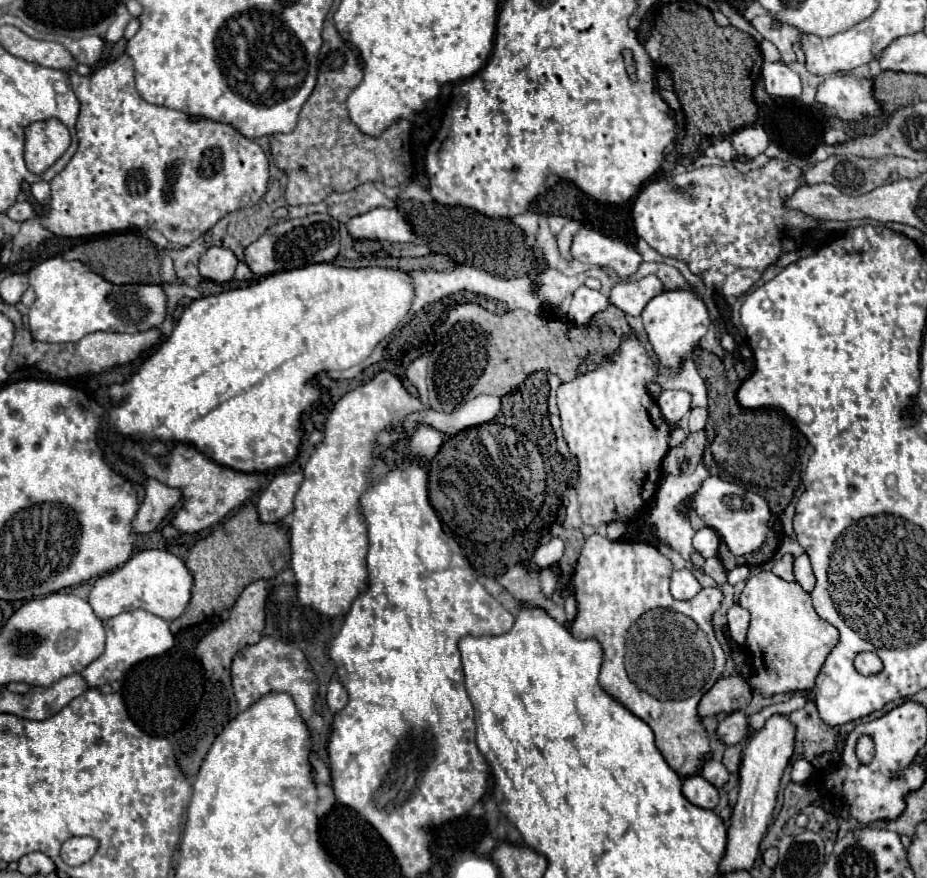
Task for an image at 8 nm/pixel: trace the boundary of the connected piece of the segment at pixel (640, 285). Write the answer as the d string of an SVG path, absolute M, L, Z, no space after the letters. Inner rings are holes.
M645 276L641 280L619 280L611 288L609 302L621 308L625 314L639 316L645 304L659 292L663 292L663 286L657 276Z

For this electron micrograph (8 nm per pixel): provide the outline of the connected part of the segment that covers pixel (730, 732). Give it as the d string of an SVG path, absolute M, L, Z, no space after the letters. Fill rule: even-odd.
M743 712L727 714L717 726L717 738L727 746L739 744L745 738L745 734L747 734L747 716Z

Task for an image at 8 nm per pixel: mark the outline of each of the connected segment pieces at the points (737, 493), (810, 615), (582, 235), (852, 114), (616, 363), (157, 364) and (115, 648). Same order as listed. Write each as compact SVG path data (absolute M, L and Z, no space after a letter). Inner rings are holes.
M709 476L701 482L693 498L693 508L701 516L705 526L713 528L725 540L731 554L743 556L761 548L767 534L767 522L771 516L765 498L753 492L747 492L745 488L733 482L725 482L725 480L719 480L717 476Z
M763 570L747 578L739 606L747 608L751 614L747 632L747 646L755 652L753 676L749 678L751 690L759 692L763 698L813 690L827 652L839 644L839 632L819 618L811 596L797 582L787 582Z
M581 228L571 240L571 254L579 262L597 264L615 270L621 278L631 276L641 264L641 254L633 248L627 248L621 242L609 240L603 234Z
M851 72L827 76L815 94L815 102L835 110L839 120L861 120L879 116L883 106L871 96L873 76L855 76Z
M631 330L621 336L619 348L601 362L593 362L591 356L585 356L585 360L579 364L579 374L557 388L557 408L563 438L569 446L569 452L579 462L579 512L583 522L589 526L607 526L611 520L631 522L655 496L661 478L661 466L669 452L669 440L673 432L671 424L663 418L657 400L649 392L649 384L653 384L657 376L657 364L647 356L639 334Z
M307 264L295 270L283 270L265 276L263 280L247 286L247 288L235 288L229 292L221 292L217 296L197 298L189 304L189 308L179 318L175 330L171 336L143 362L141 370L131 376L125 384L112 384L109 386L109 398L114 409L109 414L109 424L119 432L121 436L131 438L161 438L161 440L179 440L187 444L195 444L199 452L213 458L219 464L225 464L229 468L235 468L239 472L267 472L281 468L289 464L299 448L299 426L301 426L301 414L309 410L319 400L319 386L311 384L311 378L317 372L331 372L331 370L345 370L351 366L357 366L367 360L367 356L375 350L375 346L389 336L399 322L407 316L411 308L411 300L415 298L415 288L411 284L411 274L397 270L397 268L381 268L381 266L367 266L367 268L343 268L335 264Z
M127 610L127 612L107 620L105 634L107 634L107 642L105 642L103 654L81 672L91 688L99 688L105 682L121 680L133 664L137 664L145 658L161 656L175 646L175 636L169 628L169 622L147 612L147 610Z

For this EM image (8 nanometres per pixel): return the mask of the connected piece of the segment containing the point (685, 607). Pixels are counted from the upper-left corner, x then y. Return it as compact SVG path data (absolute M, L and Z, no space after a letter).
M593 534L583 544L571 574L571 590L577 600L577 616L573 620L571 634L579 640L599 640L603 648L599 674L601 688L651 726L655 744L663 752L667 764L685 778L703 766L709 752L709 738L701 726L701 718L697 716L697 704L725 668L725 652L721 650L711 624L711 614L719 608L723 594L719 588L703 588L693 600L675 600L669 594L671 572L671 562L651 544L611 542L601 534Z

